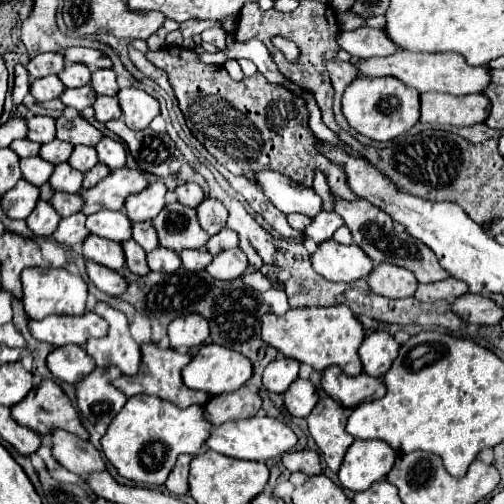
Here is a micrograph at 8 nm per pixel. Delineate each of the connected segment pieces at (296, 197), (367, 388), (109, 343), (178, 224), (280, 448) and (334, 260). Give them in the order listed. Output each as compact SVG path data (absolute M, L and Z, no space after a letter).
M256 171L254 181L260 185L268 201L278 207L284 215L306 213L314 217L322 211L322 201L314 193L314 189L298 185L296 181L278 171Z
M328 367L326 371L322 371L322 389L328 397L344 407L356 407L364 401L380 399L386 393L382 379L374 379L366 373L350 377L338 367Z
M96 303L94 311L106 317L110 329L106 337L88 341L86 351L92 355L98 367L116 365L124 375L136 375L140 367L140 345L130 335L126 315L108 307L106 303Z
M168 203L152 219L152 227L156 229L158 243L176 253L182 249L202 249L210 239L198 225L196 209L186 209L178 203Z
M258 413L254 419L228 421L220 427L214 427L206 445L208 445L208 449L212 449L220 455L226 455L226 457L250 459L250 461L262 461L264 463L272 457L288 453L296 445L296 435L284 421L278 421L276 417L268 417L264 413Z
M334 239L322 241L316 253L310 255L310 263L324 279L346 283L366 277L366 273L374 267L358 245L340 245Z

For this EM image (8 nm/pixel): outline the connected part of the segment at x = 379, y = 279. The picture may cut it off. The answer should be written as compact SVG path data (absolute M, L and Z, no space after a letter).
M380 263L372 269L372 273L366 277L368 287L372 293L390 297L390 299L406 299L414 295L414 287L418 285L414 273L390 265L390 263Z

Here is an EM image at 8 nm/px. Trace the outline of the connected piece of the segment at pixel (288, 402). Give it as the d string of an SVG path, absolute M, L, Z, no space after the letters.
M296 379L290 389L284 393L284 405L294 417L308 417L318 401L316 387L310 381Z

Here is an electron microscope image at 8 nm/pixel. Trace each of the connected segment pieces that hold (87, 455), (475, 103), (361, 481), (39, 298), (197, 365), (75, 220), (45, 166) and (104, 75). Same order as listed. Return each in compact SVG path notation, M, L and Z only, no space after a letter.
M52 429L48 443L52 447L52 457L76 475L104 471L106 467L100 459L100 451L90 441L84 441L68 431Z
M420 93L420 123L446 125L476 125L490 113L490 103L482 93L478 95L448 95L448 93Z
M354 441L342 461L342 467L338 471L338 479L340 479L340 485L344 489L350 489L354 493L360 493L360 491L366 491L372 483L384 479L388 475L388 471L392 469L396 461L396 451L390 449L390 445L386 445L386 441Z
M24 269L22 271L22 303L30 319L40 321L48 315L84 315L88 287L80 275L70 273L68 269Z
M202 345L182 371L190 389L206 391L210 397L240 389L252 375L252 363L238 351L222 345Z
M74 213L72 217L62 219L58 229L52 233L52 239L62 245L68 245L68 247L80 247L82 241L90 235L84 229L84 221L86 221L86 217L82 213Z
M40 157L20 159L20 169L22 169L22 177L36 187L44 185L48 181L50 173L54 171L54 167L48 161L42 161Z
M96 69L92 73L92 87L98 95L110 95L114 97L118 93L116 73L112 69Z

